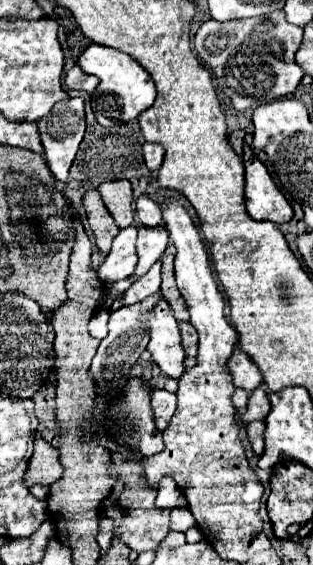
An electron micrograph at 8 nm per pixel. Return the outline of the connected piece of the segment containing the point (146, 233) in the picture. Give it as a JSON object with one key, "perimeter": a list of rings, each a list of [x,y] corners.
{"perimeter":[[[161,226],[157,228],[139,228],[139,238],[137,238],[137,254],[139,254],[139,264],[131,280],[141,278],[153,264],[155,260],[165,252],[169,242],[169,232]]]}

